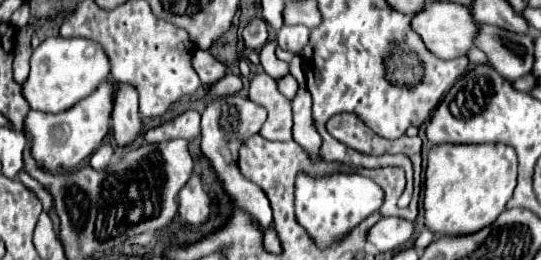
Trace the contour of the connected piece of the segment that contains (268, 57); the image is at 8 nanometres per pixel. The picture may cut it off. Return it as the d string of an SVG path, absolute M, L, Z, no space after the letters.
M273 40L266 42L264 48L262 48L262 66L264 66L264 72L268 76L272 76L274 80L284 78L284 76L290 74L290 66L286 62L276 58L275 51L277 46L277 41Z

